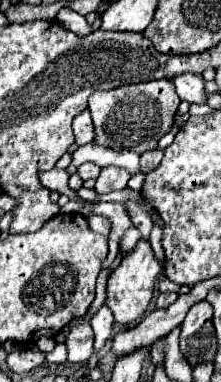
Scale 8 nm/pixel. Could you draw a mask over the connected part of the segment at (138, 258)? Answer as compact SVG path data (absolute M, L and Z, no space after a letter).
M140 240L138 248L124 256L120 266L108 278L106 306L112 310L116 324L126 326L126 324L132 324L132 322L136 322L144 316L144 312L150 306L152 292L154 292L154 286L156 286L156 278L158 278L160 272L162 272L162 266L156 262L156 258L152 254L152 248L146 240Z

